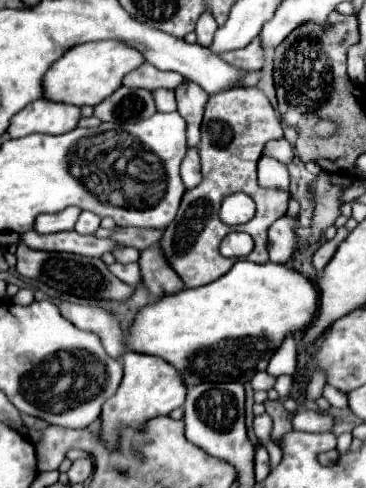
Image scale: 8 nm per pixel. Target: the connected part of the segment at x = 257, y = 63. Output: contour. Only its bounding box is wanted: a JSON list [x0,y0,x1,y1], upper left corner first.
[222,38,264,72]

